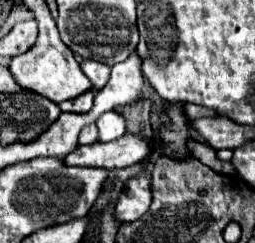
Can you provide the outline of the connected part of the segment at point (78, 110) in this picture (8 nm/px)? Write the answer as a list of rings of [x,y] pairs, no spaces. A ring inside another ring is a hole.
[[[85,92],[85,94],[81,94],[79,98],[73,98],[73,100],[67,100],[67,102],[61,102],[59,104],[59,108],[63,110],[63,112],[75,112],[75,114],[85,114],[85,112],[89,112],[91,110],[91,98],[93,98],[93,94],[91,92]]]

